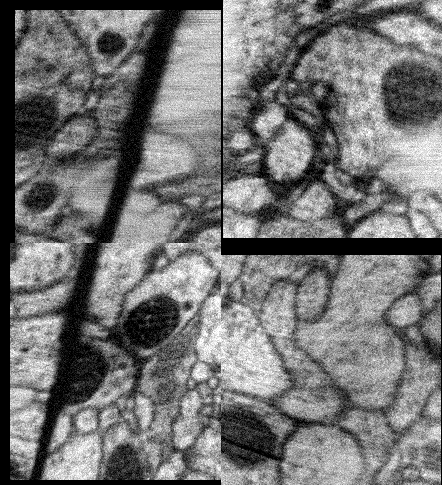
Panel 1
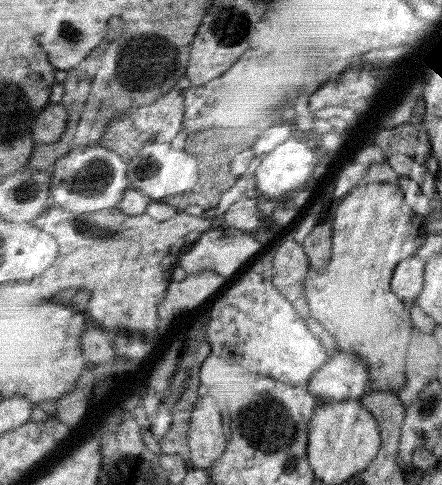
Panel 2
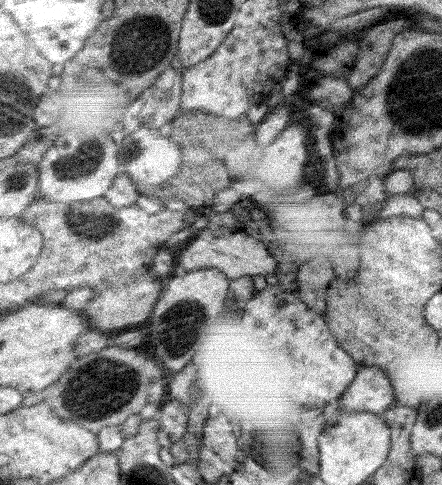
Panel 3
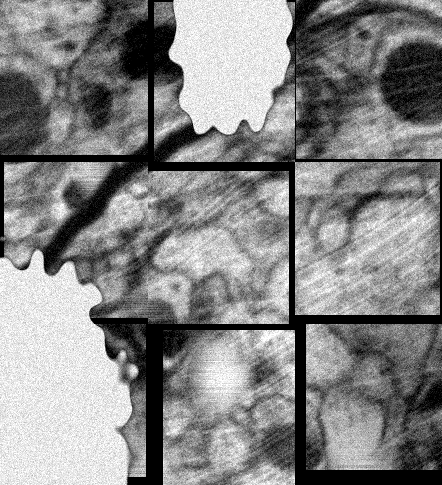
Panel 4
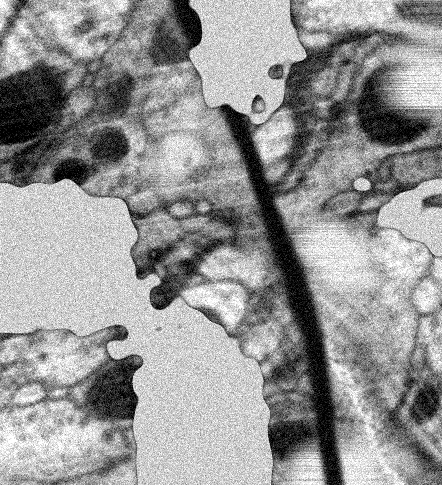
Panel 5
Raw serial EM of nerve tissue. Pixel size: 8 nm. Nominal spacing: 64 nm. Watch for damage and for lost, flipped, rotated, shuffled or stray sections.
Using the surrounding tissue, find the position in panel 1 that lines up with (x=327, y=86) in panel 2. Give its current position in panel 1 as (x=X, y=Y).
(x=309, y=52)

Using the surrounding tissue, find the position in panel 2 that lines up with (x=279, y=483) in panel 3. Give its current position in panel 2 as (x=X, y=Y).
(x=269, y=459)

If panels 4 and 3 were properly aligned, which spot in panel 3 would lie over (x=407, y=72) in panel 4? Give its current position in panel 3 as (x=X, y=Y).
(x=414, y=80)

